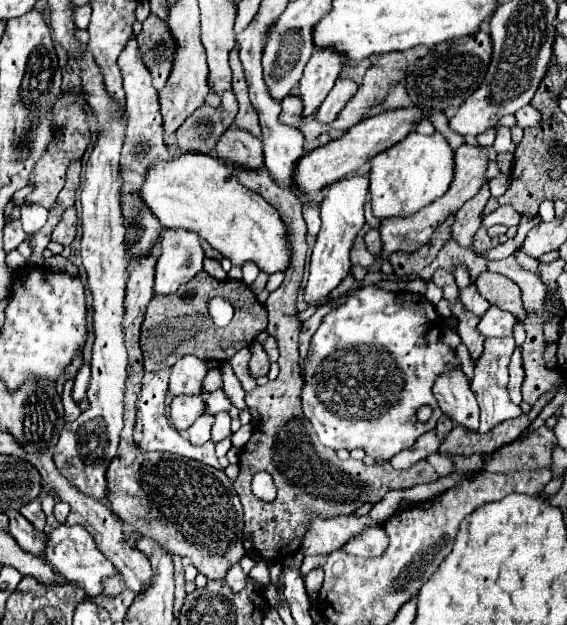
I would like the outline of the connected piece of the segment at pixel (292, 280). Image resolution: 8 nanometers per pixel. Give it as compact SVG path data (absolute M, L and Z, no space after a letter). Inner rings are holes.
M235 169L239 181L259 193L265 201L269 201L283 221L289 227L289 245L293 249L293 261L291 269L285 273L283 285L269 293L269 299L265 303L269 311L269 327L267 331L273 333L279 339L281 355L279 355L279 375L275 381L267 383L265 387L255 387L245 395L247 407L255 407L259 411L259 421L253 427L253 435L247 441L247 445L239 453L239 477L233 483L241 505L243 505L243 521L245 521L245 535L253 537L253 549L263 557L271 561L283 561L289 555L295 555L301 549L303 537L309 529L309 521L313 517L331 519L337 515L351 515L355 513L363 503L379 503L385 493L395 489L409 489L421 483L433 483L439 479L435 469L427 459L415 463L413 467L405 471L393 469L389 463L383 465L365 465L355 459L341 461L333 449L327 449L313 429L313 425L307 421L301 409L299 393L303 387L301 367L299 367L299 343L297 335L301 329L301 321L295 317L295 301L303 277L303 263L305 263L305 221L301 215L301 203L293 193L287 193L287 189L275 185L271 181L271 175L267 169L263 173L243 173L243 169ZM257 471L267 471L275 479L277 487L277 499L273 503L265 503L257 499L251 493L251 477Z

